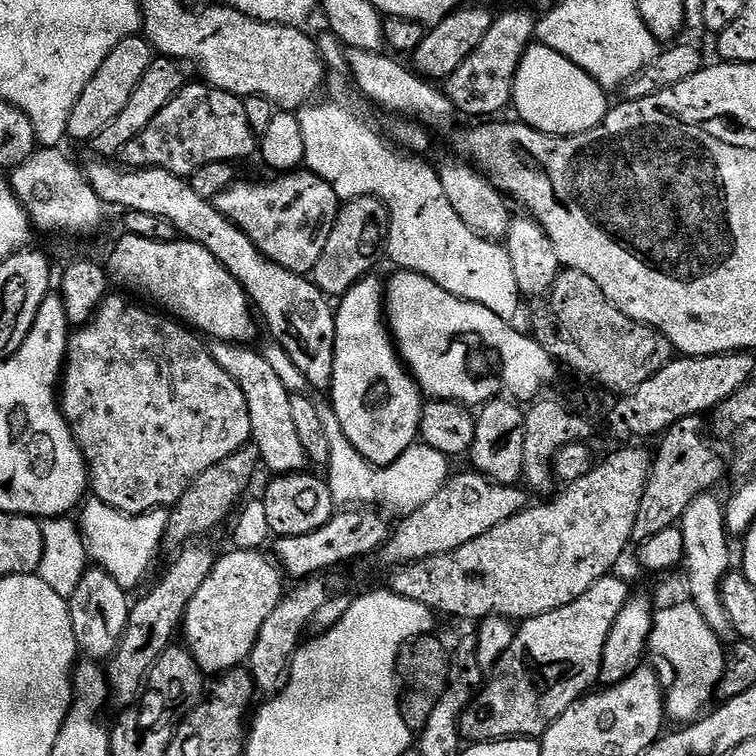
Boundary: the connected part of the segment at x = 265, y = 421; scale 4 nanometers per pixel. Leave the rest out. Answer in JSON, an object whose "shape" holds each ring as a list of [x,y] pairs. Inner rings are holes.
{"shape":[[[212,340],[210,351],[214,362],[218,362],[218,366],[222,366],[222,370],[226,370],[226,374],[238,382],[242,394],[246,394],[246,410],[250,410],[251,443],[258,446],[263,467],[268,467],[272,474],[305,471],[310,461],[306,450],[302,450],[302,442],[298,442],[294,413],[290,411],[293,393],[288,392],[282,384],[265,353],[260,350],[255,352],[248,344],[228,344],[225,340]]]}

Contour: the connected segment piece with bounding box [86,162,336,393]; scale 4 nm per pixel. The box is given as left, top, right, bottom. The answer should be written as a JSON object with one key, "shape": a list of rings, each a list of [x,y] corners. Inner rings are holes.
{"shape":[[[112,162],[96,163],[100,164],[87,165],[86,175],[90,186],[96,191],[98,198],[104,201],[105,205],[117,204],[120,210],[131,210],[142,214],[158,214],[158,218],[166,218],[166,222],[170,222],[170,226],[174,226],[183,239],[210,250],[210,254],[214,254],[214,258],[218,258],[222,267],[244,288],[244,293],[248,295],[251,307],[255,309],[258,316],[258,311],[260,311],[261,317],[259,316],[259,319],[262,324],[262,319],[264,319],[269,334],[273,336],[271,339],[290,356],[294,365],[298,366],[303,377],[306,378],[309,389],[315,390],[317,388],[318,391],[324,393],[331,389],[332,379],[334,378],[336,313],[333,305],[328,305],[331,304],[329,297],[321,292],[317,284],[313,284],[308,276],[299,276],[274,262],[270,262],[270,258],[266,258],[258,250],[258,246],[254,246],[254,242],[250,242],[250,238],[246,238],[246,234],[242,234],[242,230],[238,226],[234,226],[234,222],[230,222],[230,218],[226,218],[226,214],[222,214],[216,209],[213,201],[198,198],[198,193],[192,189],[191,183],[185,177],[176,176],[172,172],[161,168],[129,170],[127,167],[117,166]]]}

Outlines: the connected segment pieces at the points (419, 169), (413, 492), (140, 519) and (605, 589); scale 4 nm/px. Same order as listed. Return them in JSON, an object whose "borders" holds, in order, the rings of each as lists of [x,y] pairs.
{"borders":[[[[309,103],[298,112],[306,145],[303,167],[318,174],[322,182],[330,182],[342,202],[373,196],[385,204],[388,208],[386,256],[396,263],[397,269],[425,275],[458,299],[480,303],[498,317],[515,321],[522,295],[514,278],[510,254],[503,243],[477,236],[454,214],[454,206],[450,206],[450,198],[442,190],[439,171],[432,169],[424,158],[413,158],[397,150],[387,139],[384,141],[350,109],[340,104],[320,103]]],[[[319,403],[318,408],[325,435],[336,436],[336,440],[329,440],[330,458],[326,465],[326,479],[337,507],[378,506],[382,503],[386,509],[403,518],[430,502],[448,481],[452,472],[449,457],[422,442],[412,444],[392,464],[379,466],[370,463],[358,454],[357,448],[346,438],[331,403]]],[[[95,498],[85,499],[79,512],[78,525],[87,559],[95,567],[105,568],[118,586],[126,590],[138,587],[147,578],[160,552],[160,540],[162,544],[168,530],[168,512],[156,508],[140,516],[127,516],[125,512],[106,506],[106,502]]],[[[616,574],[602,577],[582,598],[570,602],[570,606],[562,606],[558,610],[550,610],[550,614],[542,614],[538,618],[523,621],[516,629],[516,637],[510,650],[504,656],[504,681],[500,684],[500,716],[488,720],[484,712],[469,710],[465,712],[463,723],[480,724],[472,732],[472,740],[491,742],[509,738],[539,738],[544,731],[561,716],[574,701],[581,699],[599,681],[603,651],[614,620],[618,618],[622,608],[630,599],[628,584],[619,580]]]]}

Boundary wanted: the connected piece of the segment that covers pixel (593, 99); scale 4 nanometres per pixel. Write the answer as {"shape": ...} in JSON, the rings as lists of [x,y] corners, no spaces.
{"shape":[[[533,43],[524,52],[512,91],[512,104],[523,123],[551,136],[573,136],[594,130],[610,107],[609,93],[570,58],[562,58],[545,44]]]}

